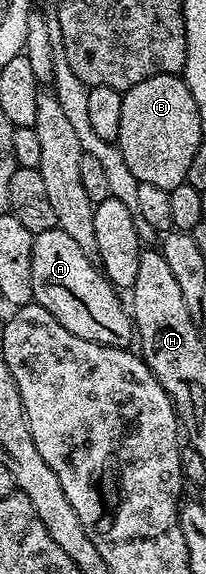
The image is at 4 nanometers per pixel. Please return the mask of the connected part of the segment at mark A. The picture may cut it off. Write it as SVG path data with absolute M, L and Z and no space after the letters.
M56 228L34 234L31 248L33 302L47 308L67 332L104 346L130 345L135 338L132 313L121 303L122 295L109 283L98 263L89 258L67 232Z

